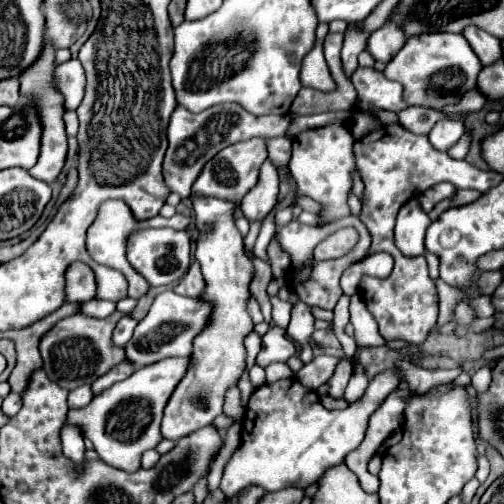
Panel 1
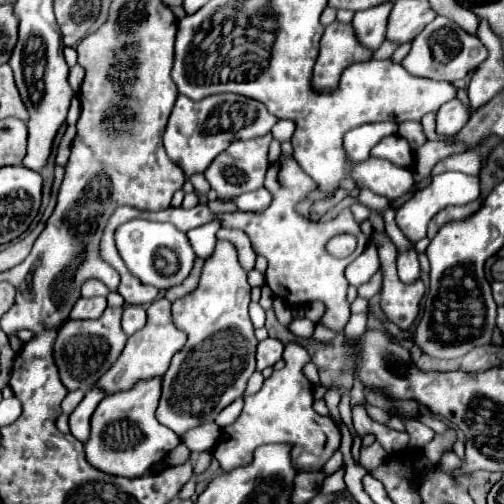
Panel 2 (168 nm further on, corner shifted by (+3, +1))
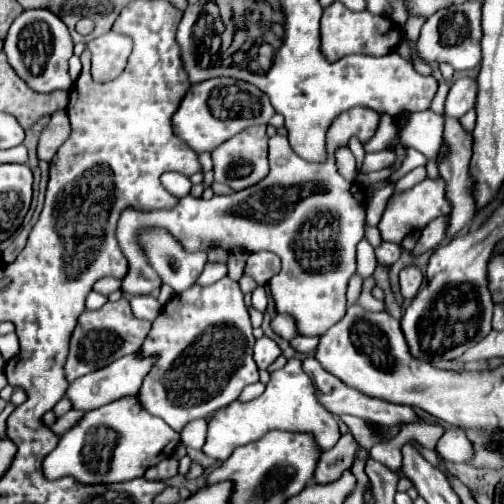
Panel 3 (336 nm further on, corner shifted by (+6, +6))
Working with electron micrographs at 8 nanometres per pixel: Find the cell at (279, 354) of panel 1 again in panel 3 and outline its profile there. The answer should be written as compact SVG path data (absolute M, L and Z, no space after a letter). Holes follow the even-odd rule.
M263 336L263 338L259 338L259 340L255 342L253 358L255 358L255 362L257 362L257 366L259 366L261 370L269 368L269 364L273 364L279 354L281 354L281 350L279 350L279 346L277 346L271 338Z

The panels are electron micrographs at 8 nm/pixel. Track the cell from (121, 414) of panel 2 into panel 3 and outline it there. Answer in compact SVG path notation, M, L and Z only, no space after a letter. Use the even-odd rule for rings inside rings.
M135 396L119 398L117 402L89 410L89 414L61 436L57 448L43 460L43 474L49 480L71 476L83 486L125 482L141 478L147 468L171 456L173 450L169 448L177 446L179 440L179 434L161 418L151 416Z

